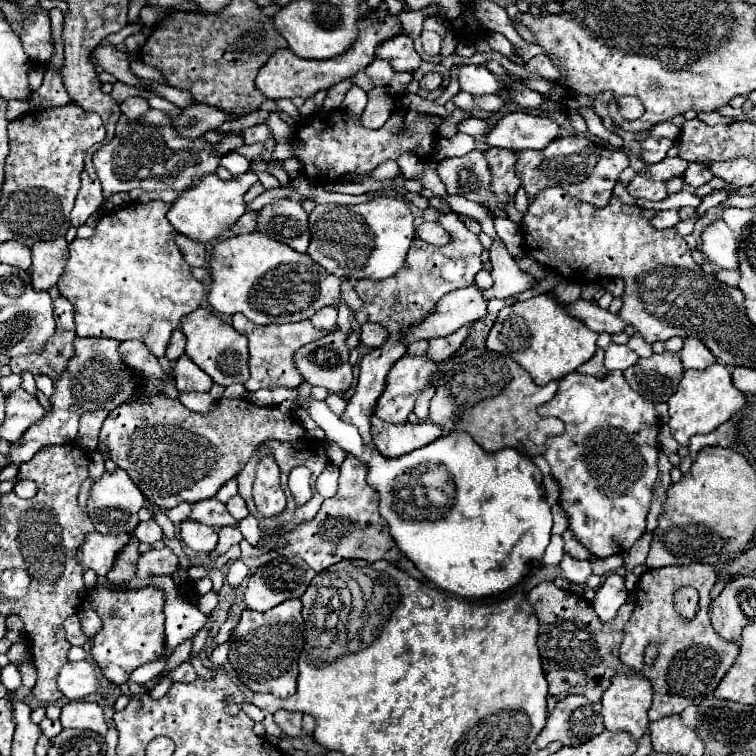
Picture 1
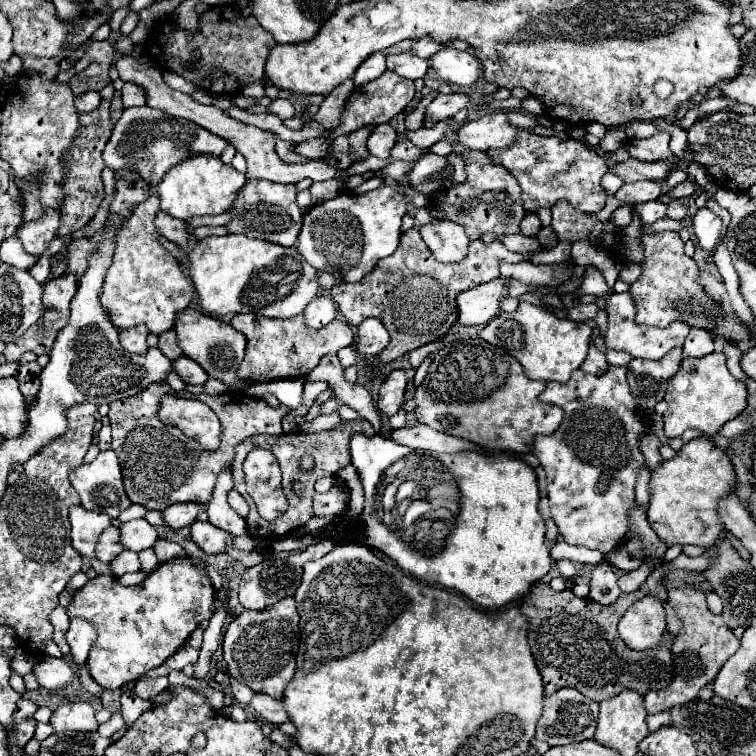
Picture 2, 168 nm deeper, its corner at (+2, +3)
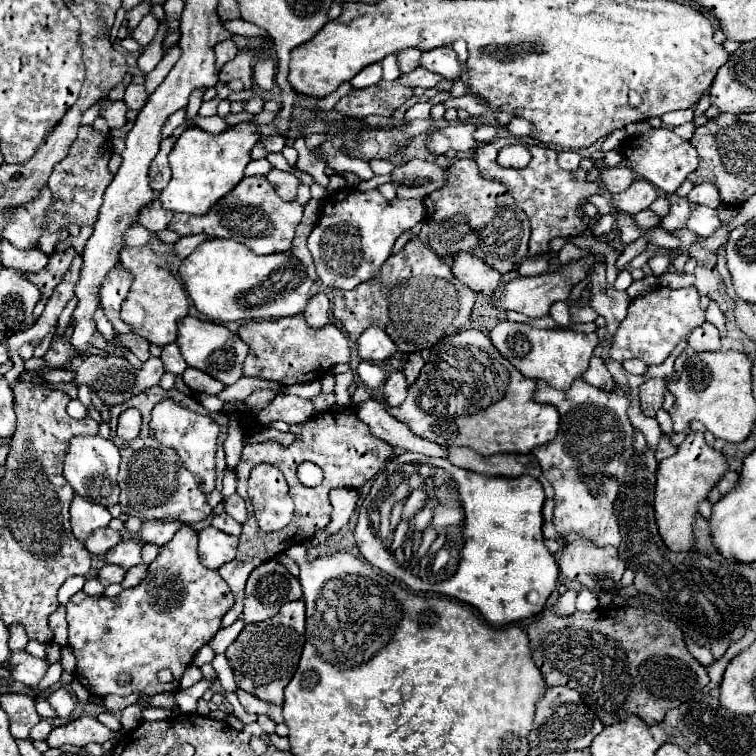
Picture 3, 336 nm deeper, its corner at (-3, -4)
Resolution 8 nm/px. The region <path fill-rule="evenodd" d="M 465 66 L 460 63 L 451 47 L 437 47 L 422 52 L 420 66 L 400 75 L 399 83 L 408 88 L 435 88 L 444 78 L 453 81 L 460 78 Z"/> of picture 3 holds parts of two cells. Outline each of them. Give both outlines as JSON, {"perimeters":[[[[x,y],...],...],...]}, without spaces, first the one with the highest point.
{"perimeters":[[[[449,46],[422,52],[420,66],[450,81],[460,78],[465,69],[465,66],[460,63],[458,56],[456,56],[456,52]]],[[[422,66],[415,68],[412,72],[406,72],[398,78],[399,83],[408,88],[421,87],[424,89],[435,88],[443,80],[442,76],[429,72]]]]}

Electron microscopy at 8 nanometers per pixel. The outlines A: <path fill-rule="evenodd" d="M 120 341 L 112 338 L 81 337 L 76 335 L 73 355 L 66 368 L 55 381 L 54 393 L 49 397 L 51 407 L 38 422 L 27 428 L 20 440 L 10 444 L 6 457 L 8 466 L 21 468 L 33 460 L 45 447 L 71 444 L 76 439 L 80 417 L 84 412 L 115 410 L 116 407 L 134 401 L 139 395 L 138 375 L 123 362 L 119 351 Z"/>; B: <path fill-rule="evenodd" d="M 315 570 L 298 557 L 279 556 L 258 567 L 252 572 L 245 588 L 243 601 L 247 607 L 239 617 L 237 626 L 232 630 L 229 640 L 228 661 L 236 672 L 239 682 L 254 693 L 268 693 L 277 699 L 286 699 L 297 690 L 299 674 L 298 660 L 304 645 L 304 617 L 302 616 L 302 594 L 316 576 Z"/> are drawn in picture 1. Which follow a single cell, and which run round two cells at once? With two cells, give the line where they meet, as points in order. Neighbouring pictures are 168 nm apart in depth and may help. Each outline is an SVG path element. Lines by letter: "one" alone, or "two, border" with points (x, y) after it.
A: one
B: two, border (299, 599), (297, 597), (284, 599), (265, 611), (247, 609)

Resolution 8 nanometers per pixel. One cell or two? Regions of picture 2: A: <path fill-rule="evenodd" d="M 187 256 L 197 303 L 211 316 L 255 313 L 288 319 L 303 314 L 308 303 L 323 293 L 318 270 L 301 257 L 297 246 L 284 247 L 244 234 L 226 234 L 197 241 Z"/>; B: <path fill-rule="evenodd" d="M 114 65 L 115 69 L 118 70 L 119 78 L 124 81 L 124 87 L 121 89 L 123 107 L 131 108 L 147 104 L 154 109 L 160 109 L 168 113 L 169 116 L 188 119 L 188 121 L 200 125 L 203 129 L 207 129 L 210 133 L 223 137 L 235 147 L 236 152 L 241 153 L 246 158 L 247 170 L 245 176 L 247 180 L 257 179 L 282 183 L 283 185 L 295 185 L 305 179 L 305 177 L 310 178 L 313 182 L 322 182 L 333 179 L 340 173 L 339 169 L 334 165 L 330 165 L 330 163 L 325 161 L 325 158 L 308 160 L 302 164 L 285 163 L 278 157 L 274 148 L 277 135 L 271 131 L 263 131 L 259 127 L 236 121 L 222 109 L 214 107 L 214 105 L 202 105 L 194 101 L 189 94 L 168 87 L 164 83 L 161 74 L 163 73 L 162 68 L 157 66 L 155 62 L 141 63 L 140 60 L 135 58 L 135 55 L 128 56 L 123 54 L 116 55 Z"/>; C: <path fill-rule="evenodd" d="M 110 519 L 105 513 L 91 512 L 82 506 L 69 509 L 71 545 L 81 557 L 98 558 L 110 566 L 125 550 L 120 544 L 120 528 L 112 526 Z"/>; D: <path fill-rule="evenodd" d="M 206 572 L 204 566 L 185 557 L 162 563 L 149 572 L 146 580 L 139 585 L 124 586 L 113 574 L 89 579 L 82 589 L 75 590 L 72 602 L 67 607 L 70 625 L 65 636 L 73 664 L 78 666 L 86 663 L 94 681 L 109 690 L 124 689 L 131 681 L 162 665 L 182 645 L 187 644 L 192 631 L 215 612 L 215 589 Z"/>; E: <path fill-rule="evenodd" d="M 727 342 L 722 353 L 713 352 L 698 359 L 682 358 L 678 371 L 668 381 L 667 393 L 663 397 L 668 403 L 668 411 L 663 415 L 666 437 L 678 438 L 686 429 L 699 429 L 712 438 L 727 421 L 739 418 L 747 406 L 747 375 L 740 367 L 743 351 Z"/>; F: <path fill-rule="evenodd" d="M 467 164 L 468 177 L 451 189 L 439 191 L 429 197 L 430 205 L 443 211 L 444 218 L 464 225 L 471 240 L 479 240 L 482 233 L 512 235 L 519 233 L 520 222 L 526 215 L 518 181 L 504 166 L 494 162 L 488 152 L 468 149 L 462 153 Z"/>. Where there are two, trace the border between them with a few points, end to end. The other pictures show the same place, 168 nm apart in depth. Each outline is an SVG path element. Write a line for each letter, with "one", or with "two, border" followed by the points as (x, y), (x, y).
A: one
B: two, border (124, 83), (133, 82), (137, 84), (144, 91), (147, 103)
C: two, border (111, 526), (109, 525), (97, 538), (95, 545), (95, 555), (97, 557)
D: two, border (70, 618), (82, 617), (89, 620), (95, 627), (96, 637), (89, 648), (86, 662)
E: two, border (723, 352), (729, 372), (744, 383)
F: one

